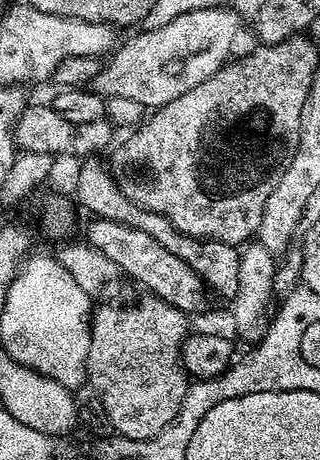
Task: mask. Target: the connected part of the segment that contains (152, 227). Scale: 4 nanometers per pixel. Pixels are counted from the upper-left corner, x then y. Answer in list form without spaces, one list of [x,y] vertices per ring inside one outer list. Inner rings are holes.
[[[85,159],[85,162],[82,163],[81,170],[77,173],[77,197],[81,200],[82,207],[89,212],[89,215],[103,220],[114,220],[115,223],[127,224],[133,228],[137,228],[139,231],[145,231],[152,238],[157,239],[167,251],[180,255],[188,254],[193,259],[201,256],[205,256],[207,259],[214,259],[221,246],[220,241],[206,241],[195,237],[188,237],[185,233],[180,233],[163,215],[152,213],[128,201],[117,190],[113,174],[109,172],[102,162],[100,165],[97,159]],[[188,249],[190,254],[187,252]]]

